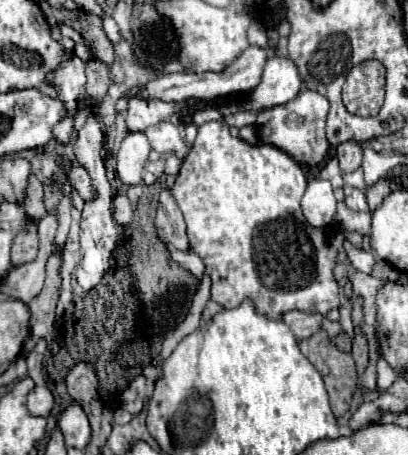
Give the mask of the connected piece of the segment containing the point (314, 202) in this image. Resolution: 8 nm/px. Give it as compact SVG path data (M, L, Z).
M311 179L301 199L301 211L309 225L317 229L327 227L335 217L335 205L337 199L333 197L331 183L323 179Z

